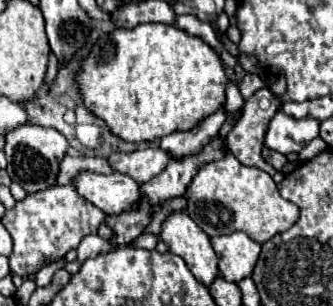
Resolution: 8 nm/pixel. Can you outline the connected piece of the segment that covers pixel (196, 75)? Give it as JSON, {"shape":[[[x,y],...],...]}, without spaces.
{"shape":[[[142,23],[134,29],[114,29],[112,33],[108,35],[102,35],[98,39],[98,43],[90,49],[90,55],[86,57],[86,61],[82,63],[82,69],[78,73],[78,85],[80,85],[80,93],[82,93],[82,99],[84,99],[84,105],[94,113],[98,115],[100,119],[104,119],[110,127],[112,133],[116,133],[120,139],[124,141],[132,141],[132,143],[140,143],[140,141],[156,141],[156,139],[162,139],[174,131],[186,131],[186,129],[194,129],[196,125],[200,125],[206,117],[214,115],[224,103],[226,103],[226,83],[228,83],[228,77],[226,77],[226,71],[224,71],[224,65],[218,57],[218,53],[206,43],[206,41],[200,41],[200,37],[192,37],[190,33],[174,27],[174,25],[164,25],[164,23]]]}

